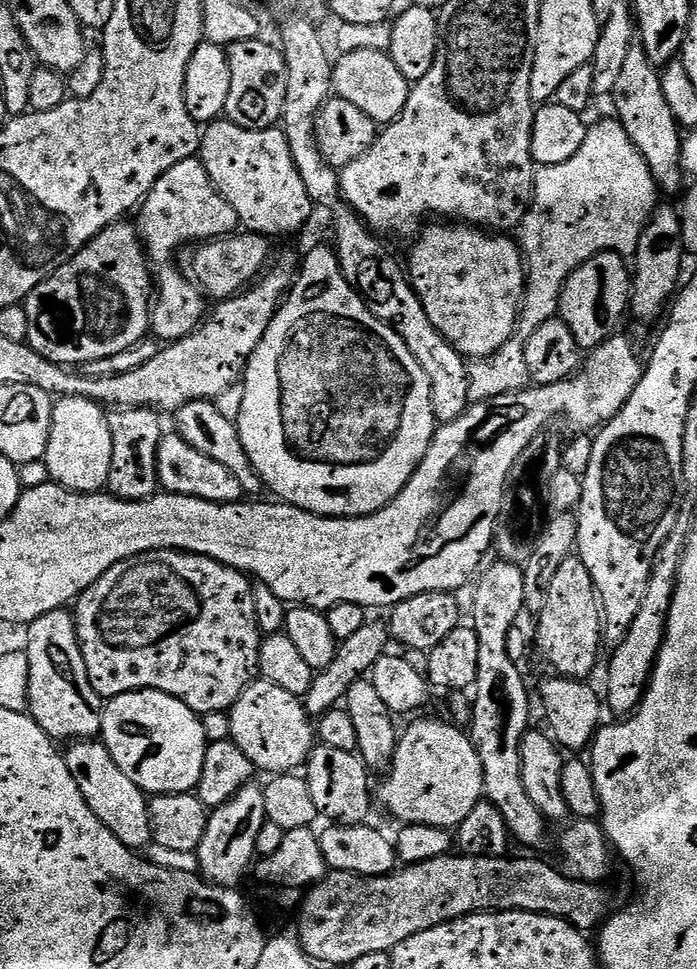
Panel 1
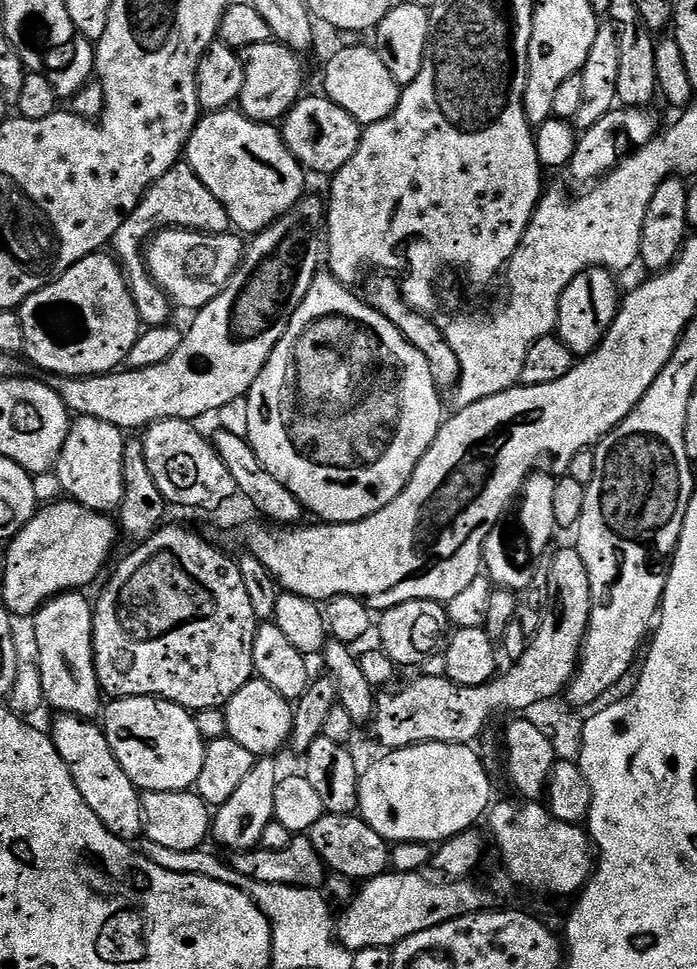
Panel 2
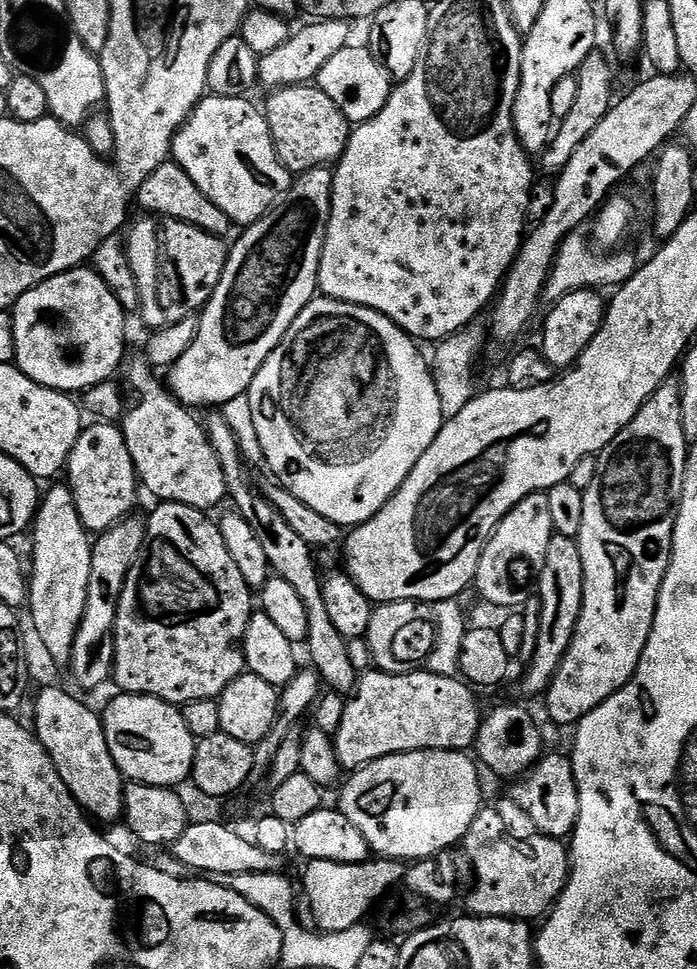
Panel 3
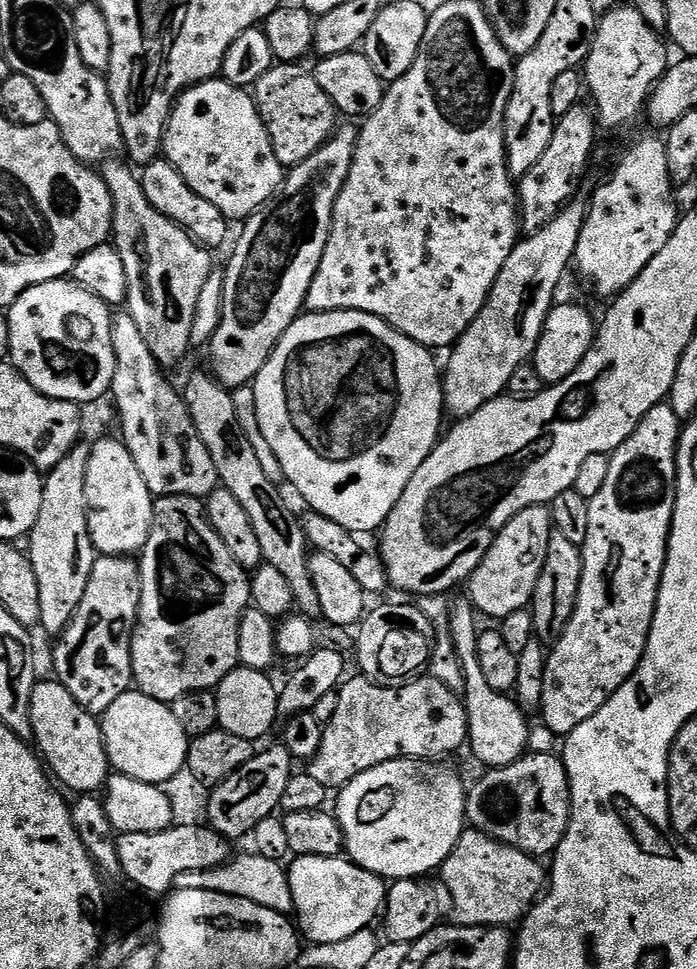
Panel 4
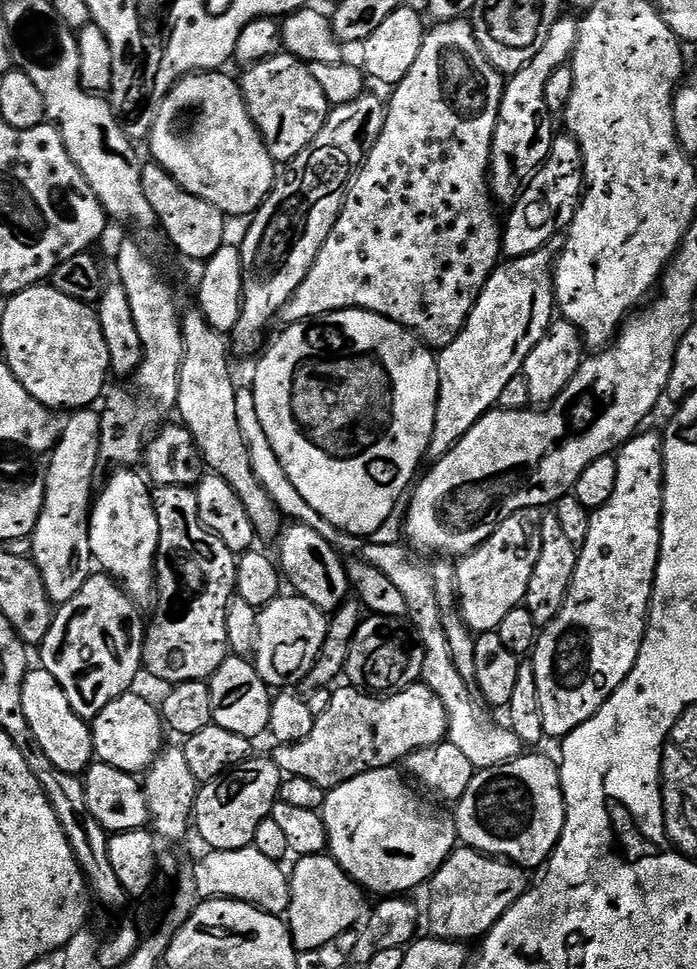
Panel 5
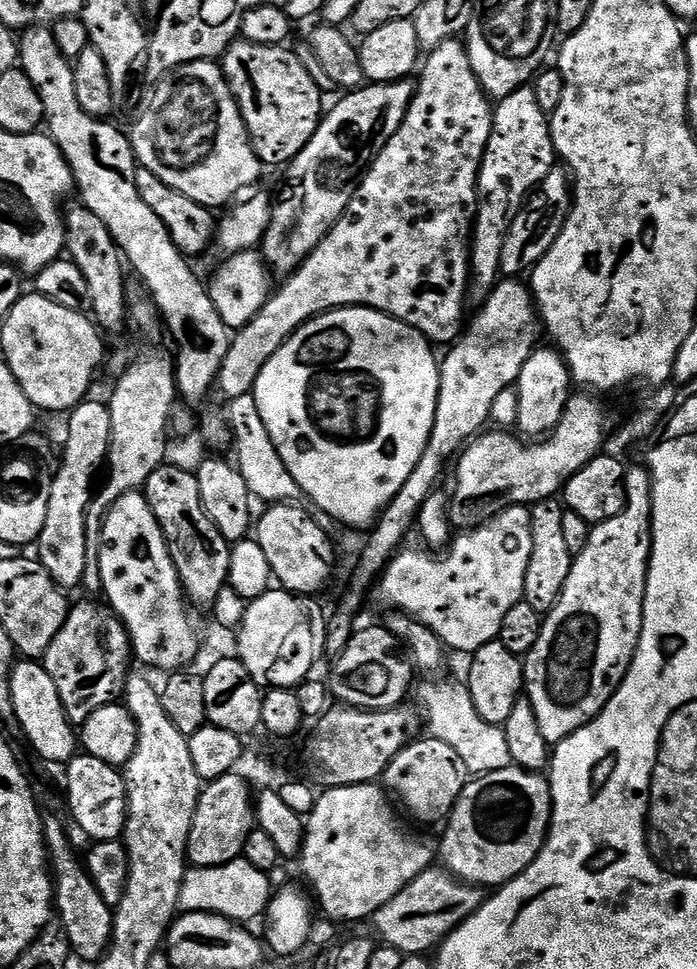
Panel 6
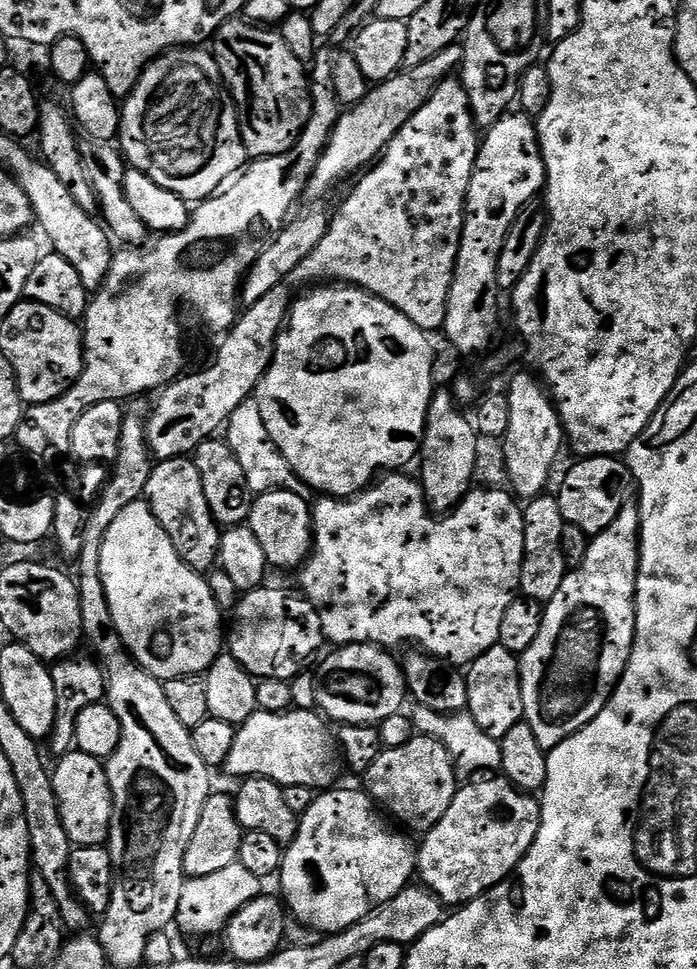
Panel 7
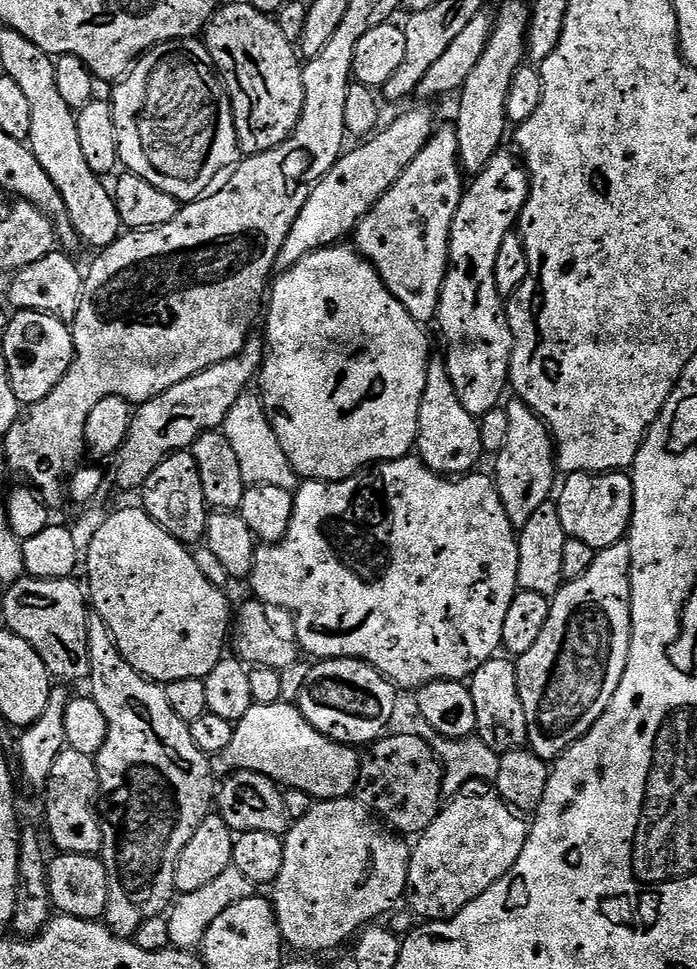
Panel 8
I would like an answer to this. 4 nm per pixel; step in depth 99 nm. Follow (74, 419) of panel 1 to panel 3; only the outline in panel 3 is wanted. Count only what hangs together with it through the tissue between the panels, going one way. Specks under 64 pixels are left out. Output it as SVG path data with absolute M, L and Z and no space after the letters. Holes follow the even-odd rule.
M92 422L89 428L87 425L81 431L78 442L74 442L74 450L68 456L66 483L72 489L74 506L78 506L80 521L84 523L84 527L89 533L99 534L106 532L120 521L127 520L133 515L132 507L136 504L138 477L134 462L130 458L130 450L124 441L124 433L115 423Z

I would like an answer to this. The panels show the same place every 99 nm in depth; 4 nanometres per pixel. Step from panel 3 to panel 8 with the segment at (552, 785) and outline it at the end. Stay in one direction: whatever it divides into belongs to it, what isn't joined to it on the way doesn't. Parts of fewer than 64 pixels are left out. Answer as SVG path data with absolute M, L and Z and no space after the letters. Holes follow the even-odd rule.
M468 794L457 795L452 805L441 810L410 848L404 896L406 904L408 900L407 911L413 917L421 916L424 922L451 921L470 902L491 892L494 882L518 862L528 841L529 821L499 795L464 795Z

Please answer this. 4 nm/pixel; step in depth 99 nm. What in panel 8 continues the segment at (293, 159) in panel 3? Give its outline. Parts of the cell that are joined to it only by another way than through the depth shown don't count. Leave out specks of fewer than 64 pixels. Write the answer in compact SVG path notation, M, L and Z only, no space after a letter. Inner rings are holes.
M251 2L228 4L217 7L212 21L202 33L202 42L208 47L208 53L220 79L228 90L232 103L232 117L236 127L236 137L240 151L245 157L256 156L259 152L274 150L294 134L304 109L304 69L301 57L294 44L287 40L279 29L277 21L267 12L259 12Z

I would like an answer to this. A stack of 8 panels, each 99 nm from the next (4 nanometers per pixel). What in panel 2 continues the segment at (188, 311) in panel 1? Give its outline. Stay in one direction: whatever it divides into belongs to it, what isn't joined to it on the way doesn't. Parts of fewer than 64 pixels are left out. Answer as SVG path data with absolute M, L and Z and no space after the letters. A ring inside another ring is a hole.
M187 162L174 165L158 182L154 182L146 190L146 194L134 206L134 210L118 226L115 236L110 241L111 251L124 270L124 279L128 281L128 289L134 298L134 306L140 315L141 325L157 328L169 323L168 296L156 285L155 278L146 267L146 245L150 237L166 228L183 228L193 232L227 232L230 225L226 206L206 190L206 186L194 174L194 170Z

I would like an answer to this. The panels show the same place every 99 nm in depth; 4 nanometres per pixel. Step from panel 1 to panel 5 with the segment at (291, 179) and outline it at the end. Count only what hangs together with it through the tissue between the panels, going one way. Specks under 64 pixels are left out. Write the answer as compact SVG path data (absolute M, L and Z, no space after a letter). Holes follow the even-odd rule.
M220 70L197 72L179 80L160 104L146 144L152 147L151 159L162 165L190 194L210 202L225 217L248 218L272 192L272 185L278 179L278 164L266 150L264 139L248 113L241 85L224 74Z

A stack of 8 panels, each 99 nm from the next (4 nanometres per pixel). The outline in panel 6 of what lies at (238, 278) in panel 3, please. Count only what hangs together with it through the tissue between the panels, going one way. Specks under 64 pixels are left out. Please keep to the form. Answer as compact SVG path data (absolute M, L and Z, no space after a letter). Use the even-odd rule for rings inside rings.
M411 79L395 80L393 84L365 83L341 95L344 97L329 112L327 109L308 145L293 158L291 164L287 165L288 189L281 194L280 201L277 199L272 206L272 217L262 241L262 255L264 263L273 273L295 272L308 255L324 241L330 229L340 221L342 214L348 208L348 203L352 200L354 182L361 179L362 173L383 150L386 142L390 142L394 134L398 134L406 118L406 110L412 105L412 95L415 92L416 84Z

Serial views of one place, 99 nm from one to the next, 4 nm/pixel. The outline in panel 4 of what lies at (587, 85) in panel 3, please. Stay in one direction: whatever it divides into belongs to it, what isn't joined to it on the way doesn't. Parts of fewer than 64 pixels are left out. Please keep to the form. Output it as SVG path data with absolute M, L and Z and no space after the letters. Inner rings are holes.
M577 106L566 110L556 121L556 128L550 138L550 146L530 166L526 175L518 180L518 224L525 233L531 234L545 228L560 209L573 203L576 187L588 168L592 156L592 143L596 140L598 121L591 107Z

